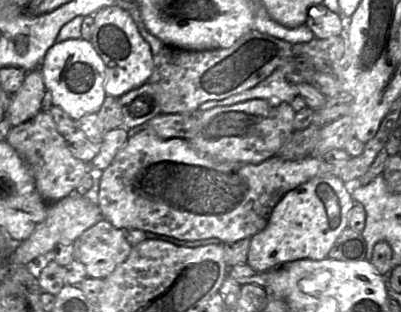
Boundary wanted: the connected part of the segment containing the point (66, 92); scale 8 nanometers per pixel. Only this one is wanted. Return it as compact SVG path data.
M68 39L48 49L42 64L46 90L52 94L52 103L65 111L73 120L88 114L97 114L106 98L106 68L90 41Z

